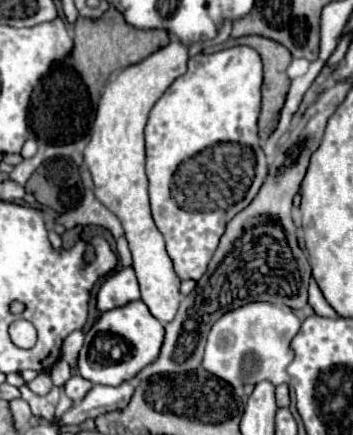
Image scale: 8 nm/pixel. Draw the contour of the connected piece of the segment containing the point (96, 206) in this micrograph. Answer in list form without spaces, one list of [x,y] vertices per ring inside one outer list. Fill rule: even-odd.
[[[84,188],[82,202],[78,204],[78,208],[74,212],[70,212],[70,216],[62,216],[60,224],[64,224],[64,228],[72,228],[76,224],[82,224],[82,226],[96,224],[96,226],[110,230],[114,238],[124,236],[120,220],[94,196],[92,188]]]

